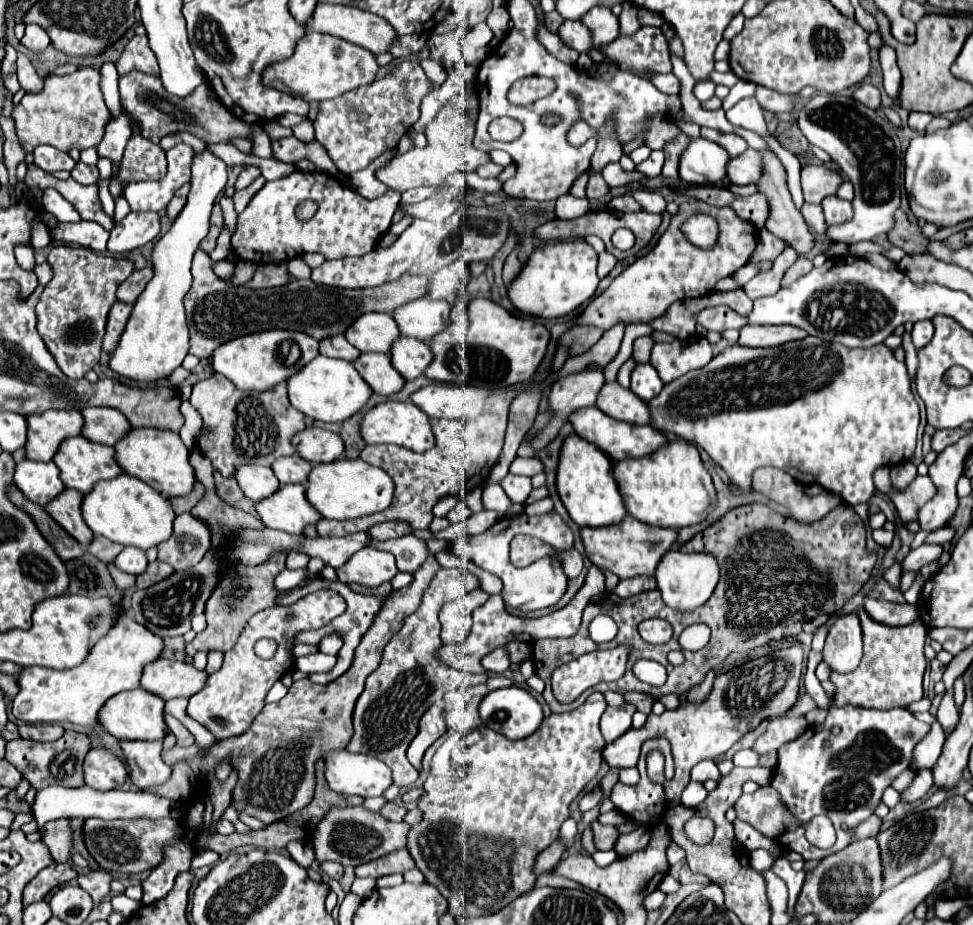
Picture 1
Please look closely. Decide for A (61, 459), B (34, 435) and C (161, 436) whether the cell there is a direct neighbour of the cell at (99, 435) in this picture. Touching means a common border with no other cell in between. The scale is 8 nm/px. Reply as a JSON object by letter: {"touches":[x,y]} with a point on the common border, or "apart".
{"A":{"touches":[96,442]},"B":{"touches":[82,422]},"C":{"touches":[120,437]}}

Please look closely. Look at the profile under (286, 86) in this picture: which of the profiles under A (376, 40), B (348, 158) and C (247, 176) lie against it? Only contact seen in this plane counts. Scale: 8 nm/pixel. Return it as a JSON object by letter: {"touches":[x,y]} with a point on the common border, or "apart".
{"A":{"touches":[343,38]},"B":{"touches":[348,91]},"C":"apart"}

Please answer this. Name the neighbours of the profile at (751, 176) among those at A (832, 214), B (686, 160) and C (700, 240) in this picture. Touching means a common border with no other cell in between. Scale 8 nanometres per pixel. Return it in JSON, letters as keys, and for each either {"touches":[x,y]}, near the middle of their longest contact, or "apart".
{"A":"apart","B":{"touches":[725,169]},"C":"apart"}

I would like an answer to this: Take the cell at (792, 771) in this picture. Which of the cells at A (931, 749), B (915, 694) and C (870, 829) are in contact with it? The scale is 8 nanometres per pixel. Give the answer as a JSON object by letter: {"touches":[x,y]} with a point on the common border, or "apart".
{"A":{"touches":[916,744]},"B":{"touches":[867,708]},"C":{"touches":[856,825]}}

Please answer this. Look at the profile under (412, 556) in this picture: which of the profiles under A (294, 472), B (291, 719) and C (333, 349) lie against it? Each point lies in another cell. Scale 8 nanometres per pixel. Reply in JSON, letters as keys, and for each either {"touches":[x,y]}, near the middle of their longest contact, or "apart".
{"A":"apart","B":{"touches":[421,564]},"C":"apart"}

